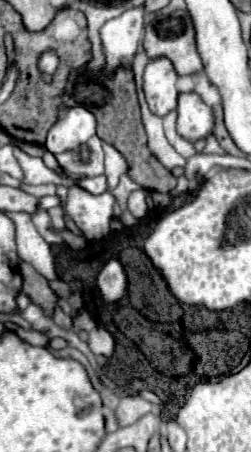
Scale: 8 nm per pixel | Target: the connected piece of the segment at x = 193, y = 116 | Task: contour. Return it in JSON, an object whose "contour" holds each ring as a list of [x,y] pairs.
{"contour":[[[186,92],[178,96],[178,134],[190,142],[206,138],[214,128],[212,108],[204,104],[200,94]]]}

